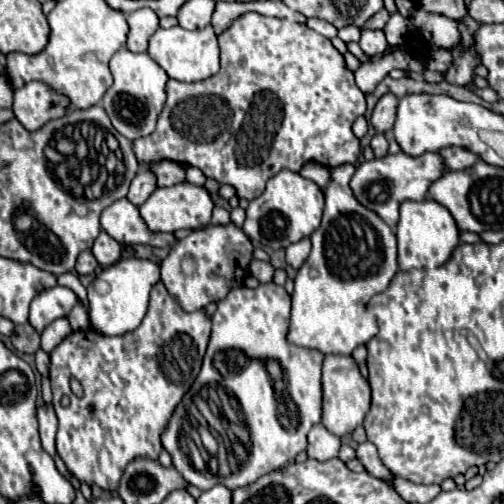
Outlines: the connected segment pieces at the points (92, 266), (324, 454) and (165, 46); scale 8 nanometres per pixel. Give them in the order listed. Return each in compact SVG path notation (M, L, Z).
M82 251L78 255L78 261L76 261L76 271L80 275L90 275L98 269L98 263L96 263L96 257L92 255L92 251Z
M322 423L314 425L308 433L308 457L316 459L316 461L328 461L338 457L342 439L338 435L332 435Z
M182 27L172 29L158 29L148 45L148 55L168 73L170 79L176 81L202 81L218 73L220 59L218 59L218 41L212 27L186 31Z

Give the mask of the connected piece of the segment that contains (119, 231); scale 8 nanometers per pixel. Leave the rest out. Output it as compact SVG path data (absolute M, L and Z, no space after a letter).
M118 199L110 207L102 211L100 217L102 229L116 239L118 243L128 245L150 245L150 247L168 247L176 243L172 233L152 233L144 219L140 219L140 211L128 199Z

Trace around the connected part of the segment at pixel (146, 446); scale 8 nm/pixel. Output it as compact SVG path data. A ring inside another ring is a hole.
M156 283L152 287L152 293L150 293L150 307L148 307L148 313L142 321L142 325L136 329L136 331L130 331L126 335L120 335L120 337L104 337L96 331L90 331L90 329L84 329L84 331L74 331L72 335L68 335L52 353L50 353L50 381L52 381L52 391L54 391L54 409L56 409L56 415L58 419L58 430L56 435L56 450L57 454L62 457L62 461L66 463L68 471L80 481L80 483L86 483L86 485L98 485L100 489L104 491L116 491L120 479L122 479L122 473L124 473L124 467L136 457L136 455L158 455L160 449L162 449L162 443L160 443L160 435L164 431L164 427L168 425L168 419L172 417L176 405L182 401L182 397L186 395L186 391L192 387L196 375L200 373L200 367L202 367L202 357L204 357L204 351L206 351L206 345L208 345L208 339L210 339L210 319L206 317L204 311L196 311L196 313L184 313L178 303L166 293L164 285L162 283ZM70 377L76 377L84 389L84 395L82 397L76 397L72 391L70 391ZM62 395L68 395L70 397L70 405L68 407L62 407L60 405L60 399ZM88 407L94 407L94 411L88 411Z

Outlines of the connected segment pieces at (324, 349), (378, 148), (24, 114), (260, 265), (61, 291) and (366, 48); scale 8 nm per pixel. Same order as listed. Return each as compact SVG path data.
M340 165L330 169L330 181L324 187L326 207L322 225L310 235L312 251L306 263L300 267L294 279L292 293L292 321L288 341L300 347L318 349L320 353L350 355L358 345L368 343L378 331L376 317L368 313L368 301L386 291L394 275L398 273L398 253L396 253L396 233L368 207L364 207L350 189L350 179L354 175L354 165Z
M376 133L370 145L372 145L372 151L374 151L374 157L376 157L376 159L380 159L380 157L386 157L386 155L388 155L388 141L386 141L386 137L384 137L384 135Z
M32 81L14 91L12 111L16 119L28 129L38 131L44 123L70 113L70 99L46 83Z
M252 261L250 265L250 271L252 271L252 277L256 277L260 283L270 283L274 279L274 267L266 261Z
M56 285L48 291L42 291L30 305L30 323L36 331L42 333L42 329L52 321L68 317L76 303L78 295L68 287Z
M362 31L360 47L368 57L372 57L372 55L384 55L388 49L388 43L382 31Z

